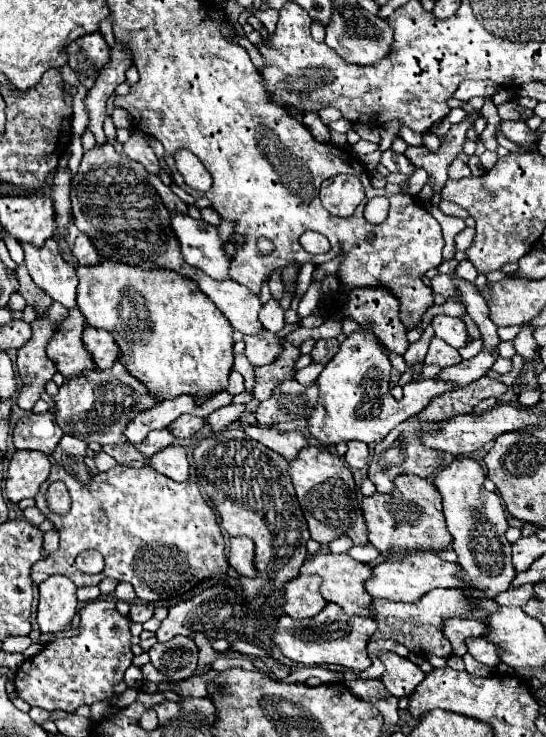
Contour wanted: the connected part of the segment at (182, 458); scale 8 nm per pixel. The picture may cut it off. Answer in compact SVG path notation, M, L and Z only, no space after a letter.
M171 445L171 447L161 449L161 453L147 459L147 465L173 481L187 481L189 479L187 451L181 445Z

